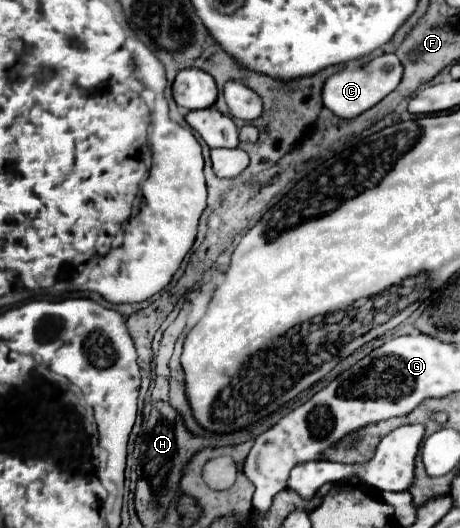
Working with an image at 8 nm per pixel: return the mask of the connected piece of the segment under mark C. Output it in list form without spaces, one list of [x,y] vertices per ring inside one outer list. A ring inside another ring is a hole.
[[[383,54],[377,56],[373,60],[369,60],[367,64],[359,66],[359,68],[345,68],[337,74],[331,74],[325,84],[323,84],[323,106],[327,106],[333,114],[337,114],[339,118],[357,118],[359,114],[363,114],[365,110],[373,108],[377,102],[381,102],[389,92],[393,92],[397,88],[397,84],[401,82],[401,62],[395,54]]]

